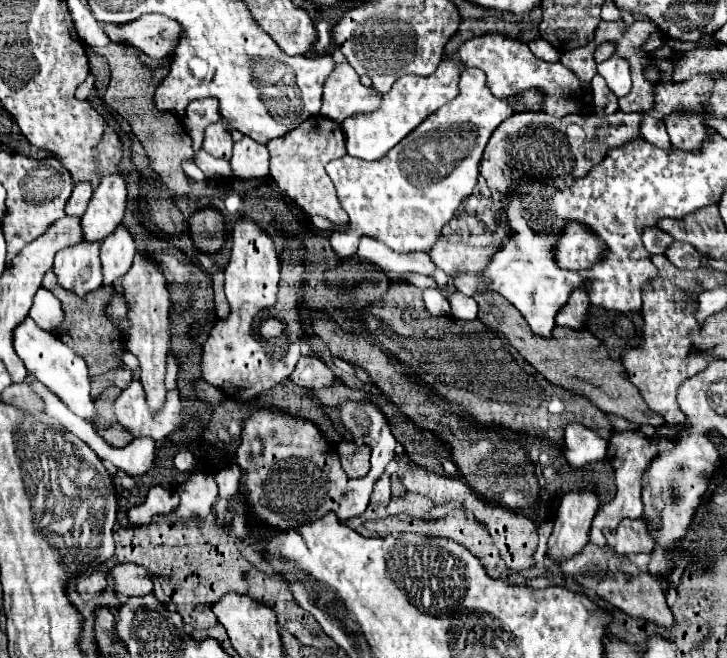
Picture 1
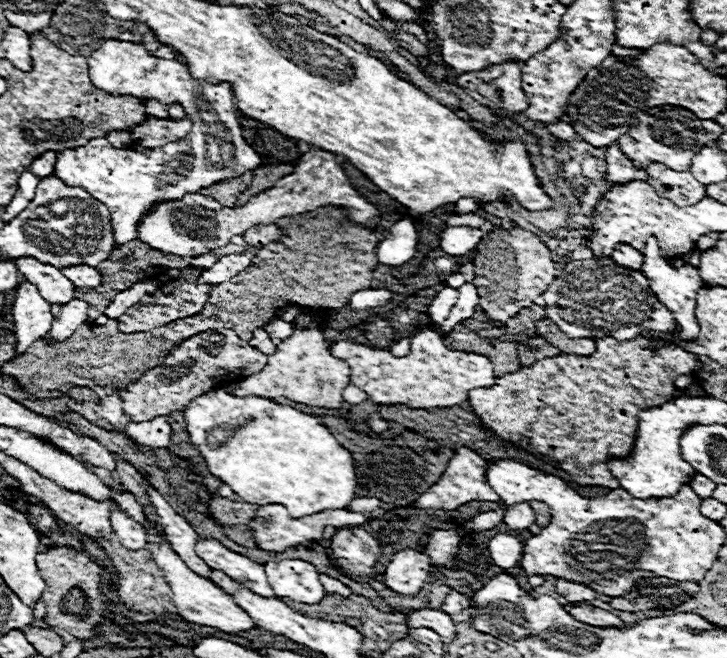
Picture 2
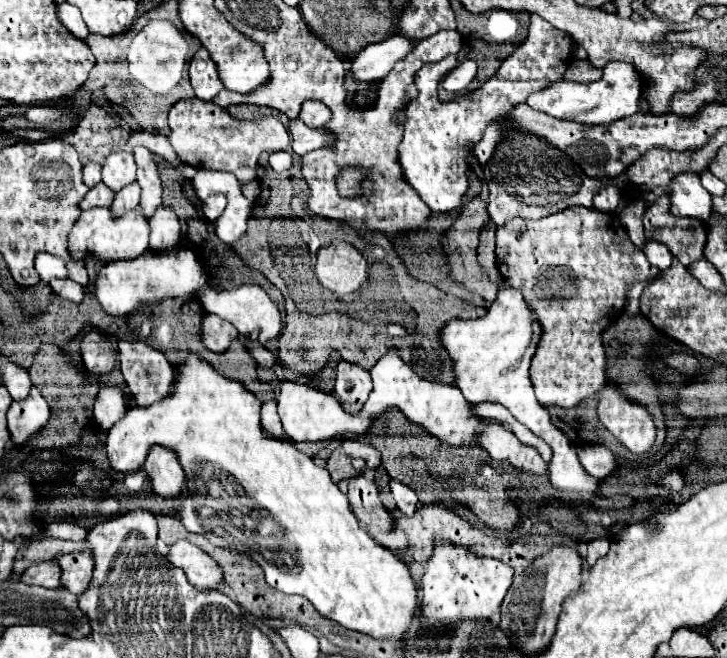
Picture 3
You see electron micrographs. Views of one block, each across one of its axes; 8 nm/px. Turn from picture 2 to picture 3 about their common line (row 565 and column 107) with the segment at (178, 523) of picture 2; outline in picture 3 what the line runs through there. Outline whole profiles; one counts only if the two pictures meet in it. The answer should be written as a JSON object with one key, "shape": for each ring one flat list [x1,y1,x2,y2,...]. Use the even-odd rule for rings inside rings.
{"shape":[[100,182,100,184,96,184,94,188,88,190,84,200,80,202,80,208,88,210,88,208,94,208,94,206,112,206,114,196,116,194,112,190,108,190,108,186,104,182]]}

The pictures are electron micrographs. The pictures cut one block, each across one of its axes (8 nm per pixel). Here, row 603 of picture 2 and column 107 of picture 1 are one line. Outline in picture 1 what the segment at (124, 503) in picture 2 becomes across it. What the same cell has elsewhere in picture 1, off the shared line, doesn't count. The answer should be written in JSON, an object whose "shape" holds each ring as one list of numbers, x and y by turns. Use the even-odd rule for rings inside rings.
{"shape":[[106,174,94,190,86,214,82,216,82,230,86,240,102,240,122,222,128,200,128,188,122,174]]}

